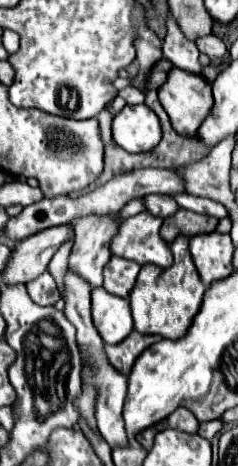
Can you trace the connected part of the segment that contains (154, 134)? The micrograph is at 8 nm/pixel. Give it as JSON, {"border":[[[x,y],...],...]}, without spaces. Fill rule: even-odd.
{"border":[[[124,106],[112,120],[112,136],[126,152],[150,152],[160,136],[160,120],[146,106]]]}

